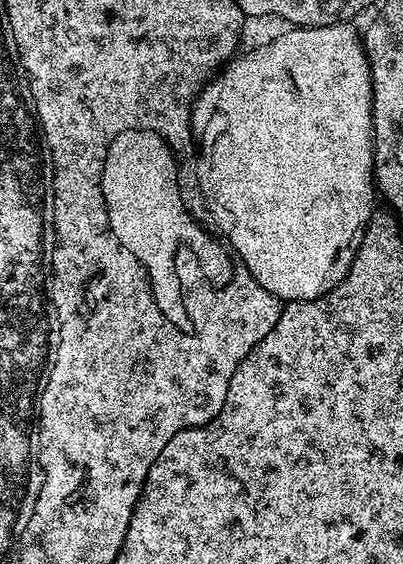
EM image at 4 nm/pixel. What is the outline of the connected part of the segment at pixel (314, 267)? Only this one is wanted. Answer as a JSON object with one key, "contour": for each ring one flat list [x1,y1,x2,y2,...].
{"contour":[[344,22,320,28,288,27,288,32,281,33,276,40,271,40,244,56,236,55,218,75,207,81,203,91,193,101,191,131,198,137,197,152,201,157,201,179,203,190,207,194,206,207,211,208,220,226,227,231,226,243,233,249,235,256,240,256,236,257,249,270,249,274,253,274,255,281,269,290,269,294,284,302,316,300,341,283,351,268,353,258,361,246,361,238,377,208,371,67,367,61,367,51,363,49,360,29,355,29,355,26,354,23]]}

